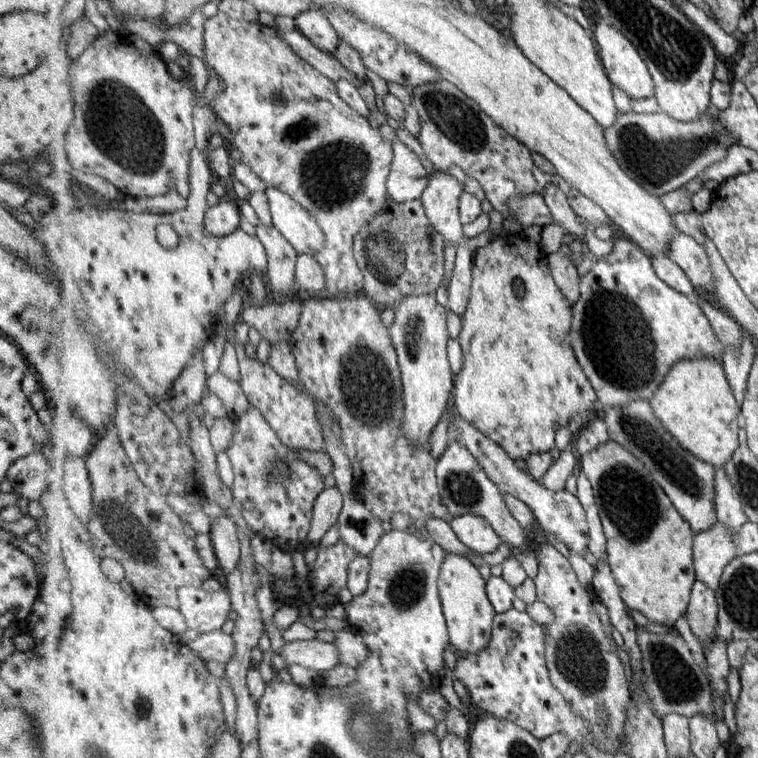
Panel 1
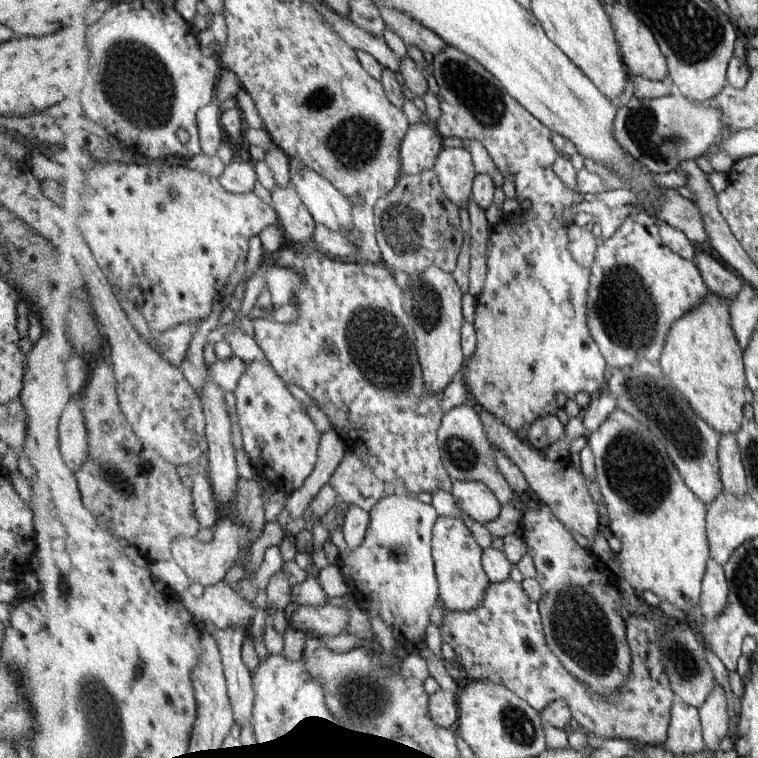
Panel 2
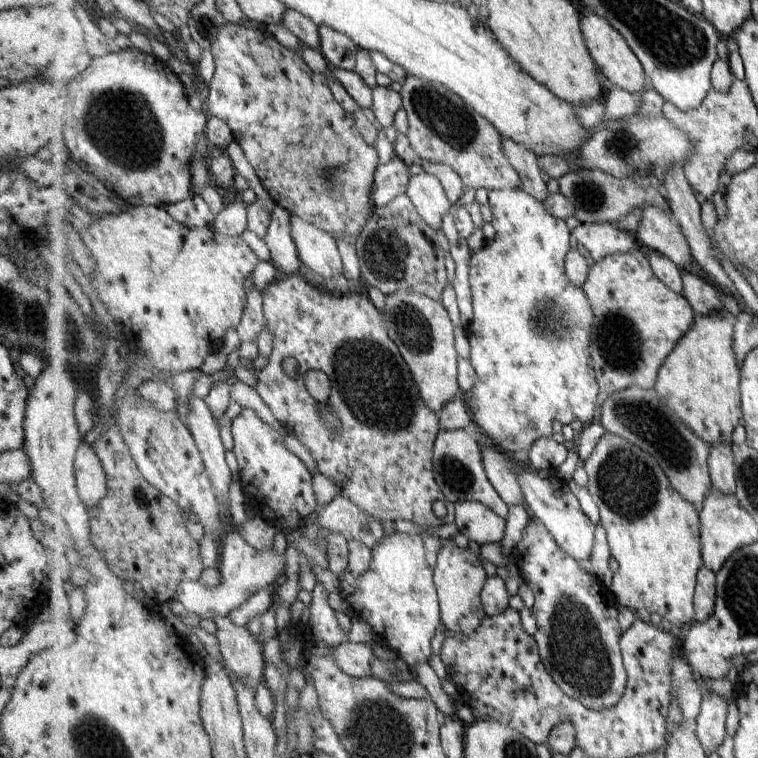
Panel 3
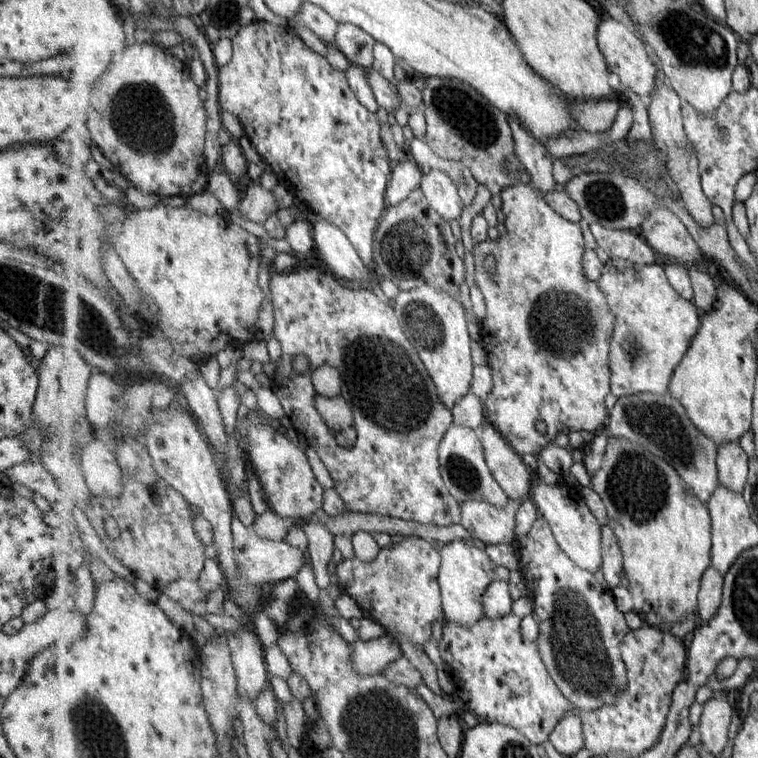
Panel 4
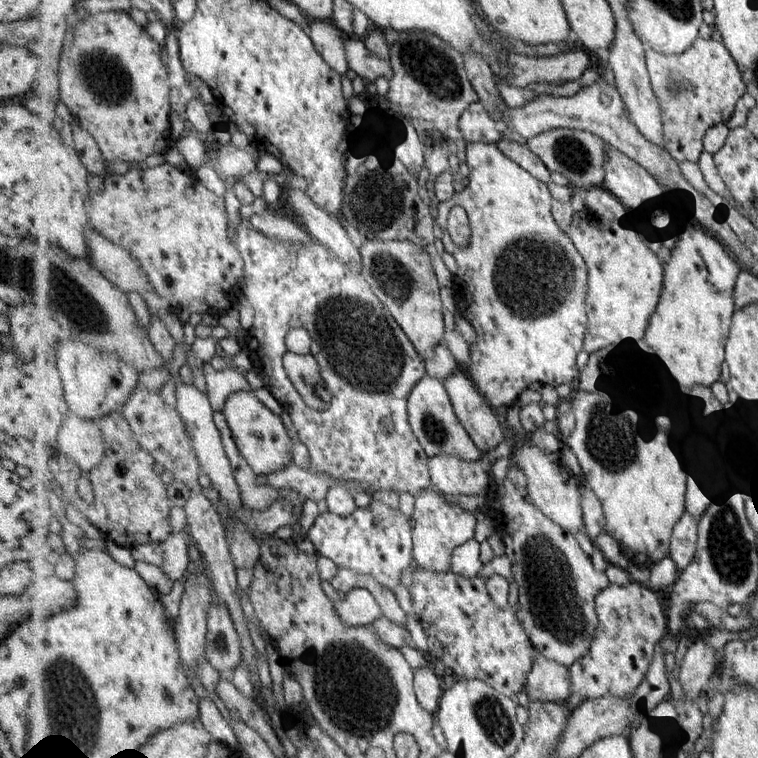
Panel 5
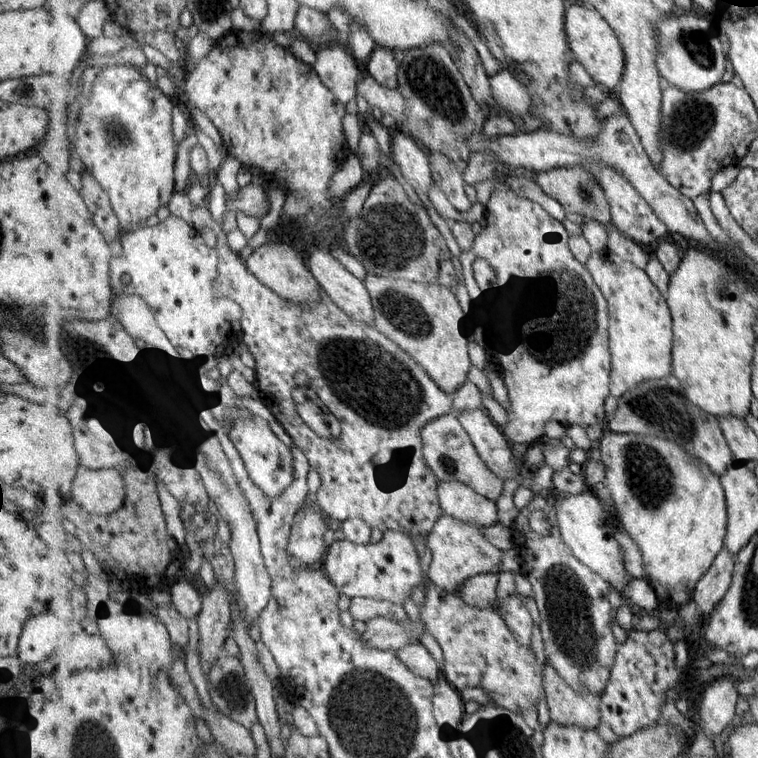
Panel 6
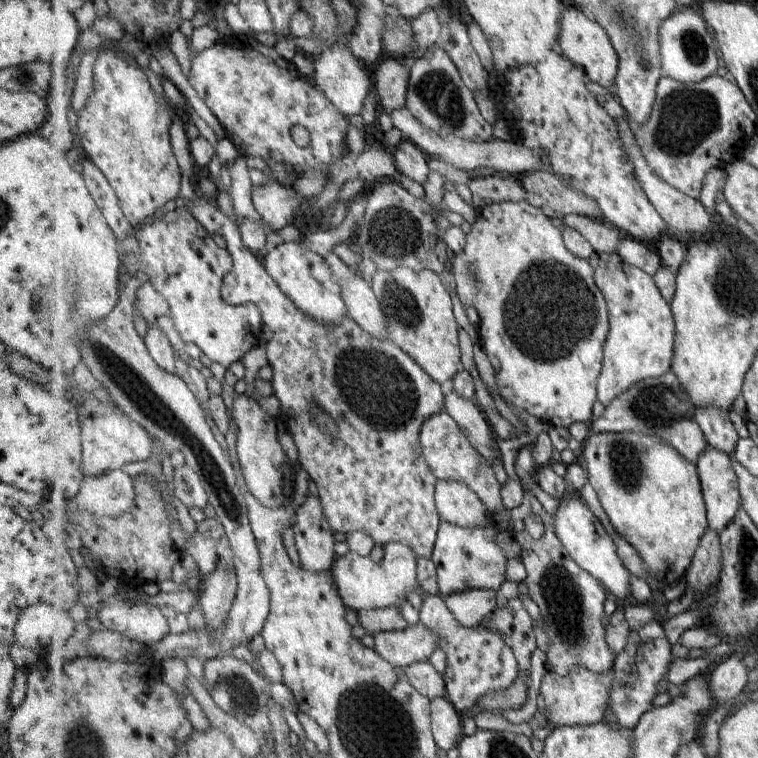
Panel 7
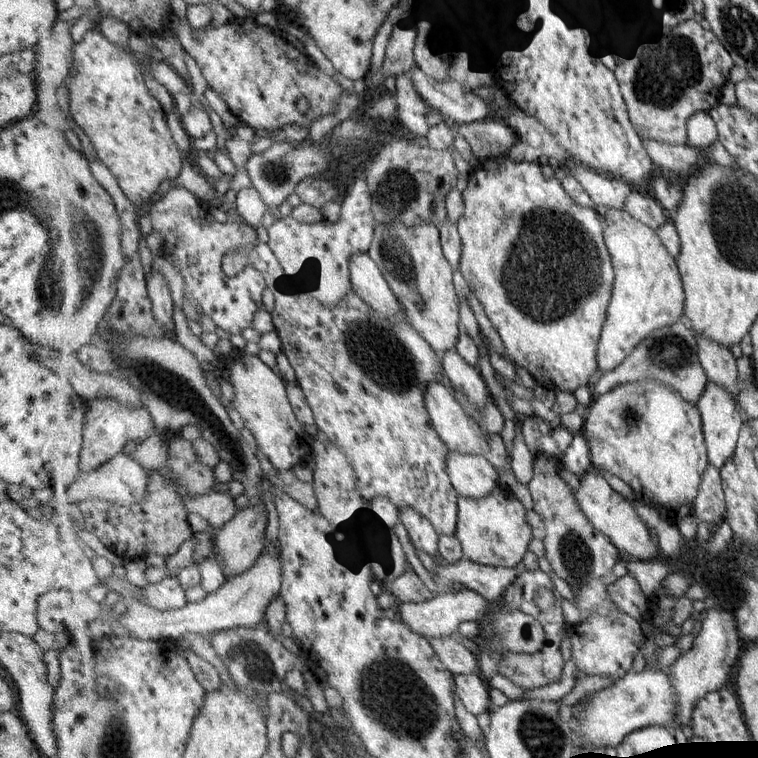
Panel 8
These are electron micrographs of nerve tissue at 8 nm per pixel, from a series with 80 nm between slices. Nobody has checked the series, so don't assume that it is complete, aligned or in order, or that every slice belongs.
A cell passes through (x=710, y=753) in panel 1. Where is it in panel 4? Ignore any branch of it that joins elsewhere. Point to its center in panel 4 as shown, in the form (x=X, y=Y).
(x=717, y=719)

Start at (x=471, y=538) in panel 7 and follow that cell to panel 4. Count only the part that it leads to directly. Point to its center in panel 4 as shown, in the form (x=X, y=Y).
(x=466, y=571)

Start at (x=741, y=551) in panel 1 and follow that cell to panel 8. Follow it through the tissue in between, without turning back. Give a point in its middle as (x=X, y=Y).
(x=723, y=426)

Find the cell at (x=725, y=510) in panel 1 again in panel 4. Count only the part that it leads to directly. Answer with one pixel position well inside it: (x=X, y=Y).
(x=734, y=462)

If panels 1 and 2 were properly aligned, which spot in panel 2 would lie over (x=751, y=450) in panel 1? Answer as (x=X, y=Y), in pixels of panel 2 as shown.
(x=757, y=422)

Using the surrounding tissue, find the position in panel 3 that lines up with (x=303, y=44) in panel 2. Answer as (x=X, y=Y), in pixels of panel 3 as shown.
(x=290, y=89)

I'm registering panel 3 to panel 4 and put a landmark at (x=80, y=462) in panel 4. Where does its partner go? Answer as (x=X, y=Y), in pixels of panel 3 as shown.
(x=71, y=472)

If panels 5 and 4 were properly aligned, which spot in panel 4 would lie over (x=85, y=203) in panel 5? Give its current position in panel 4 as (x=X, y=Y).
(x=116, y=240)

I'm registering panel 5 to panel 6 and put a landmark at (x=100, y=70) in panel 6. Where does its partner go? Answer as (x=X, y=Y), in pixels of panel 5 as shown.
(x=88, y=14)

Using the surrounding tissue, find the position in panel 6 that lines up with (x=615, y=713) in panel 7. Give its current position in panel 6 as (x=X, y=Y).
(x=612, y=715)

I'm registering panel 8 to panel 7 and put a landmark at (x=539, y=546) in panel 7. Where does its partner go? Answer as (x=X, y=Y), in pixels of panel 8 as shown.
(x=552, y=516)

